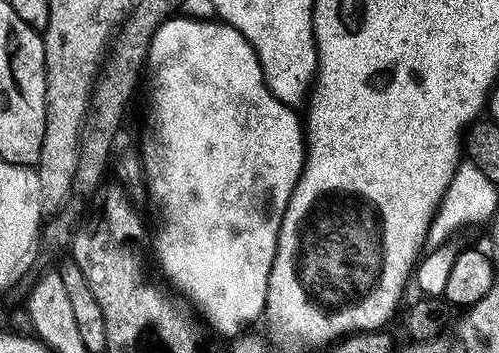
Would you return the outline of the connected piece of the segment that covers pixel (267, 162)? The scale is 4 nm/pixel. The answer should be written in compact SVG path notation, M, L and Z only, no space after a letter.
M183 16L167 18L152 37L146 74L147 77L148 74L152 77L152 83L148 86L148 102L152 107L148 110L148 139L144 142L144 154L142 153L142 174L146 182L148 178L152 202L160 213L160 227L156 230L156 254L160 257L160 270L196 305L195 313L209 327L212 325L220 334L239 336L251 327L248 326L251 322L261 321L264 307L268 304L268 281L276 256L280 225L288 201L300 180L300 173L304 171L306 134L302 129L301 119L300 122L296 119L297 111L293 107L282 104L269 92L268 81L264 78L264 70L260 67L260 57L256 50L246 40L246 36L242 36L242 32L226 22Z

